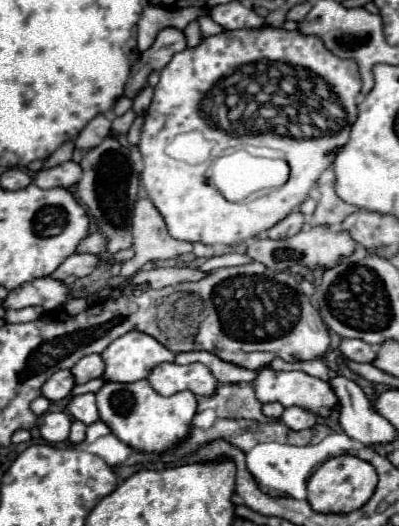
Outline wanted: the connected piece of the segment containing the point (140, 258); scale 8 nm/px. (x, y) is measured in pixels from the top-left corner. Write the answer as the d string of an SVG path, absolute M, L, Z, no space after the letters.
M149 198L137 200L133 212L133 250L135 258L121 266L121 276L131 278L145 262L177 258L193 250L191 242L181 242L169 236L163 216Z

